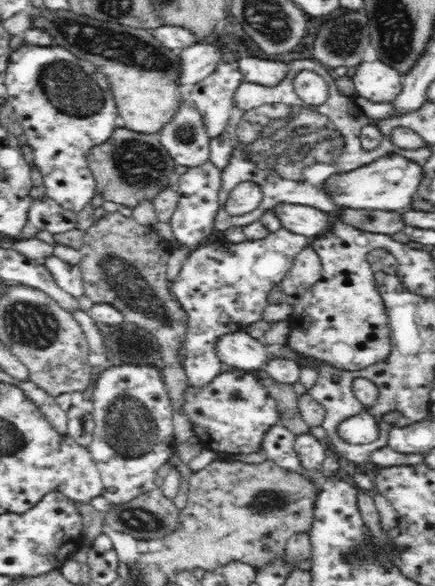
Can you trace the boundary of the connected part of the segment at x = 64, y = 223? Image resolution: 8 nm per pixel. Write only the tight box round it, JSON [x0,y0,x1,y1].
[22,196,78,239]

